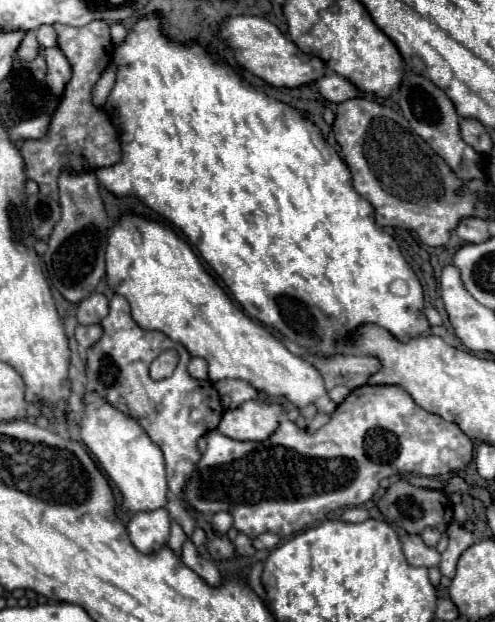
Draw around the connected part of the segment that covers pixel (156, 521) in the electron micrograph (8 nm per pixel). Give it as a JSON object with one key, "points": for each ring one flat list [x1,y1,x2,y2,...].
{"points":[[166,508,136,512,128,522,128,534,132,544,144,554,156,552,160,546,168,542,170,522,172,520]]}

